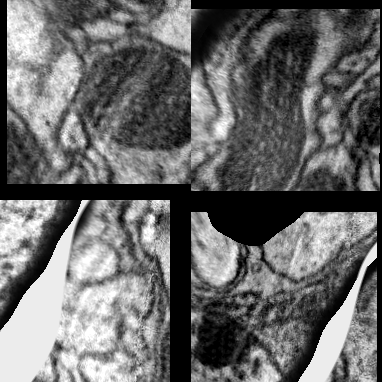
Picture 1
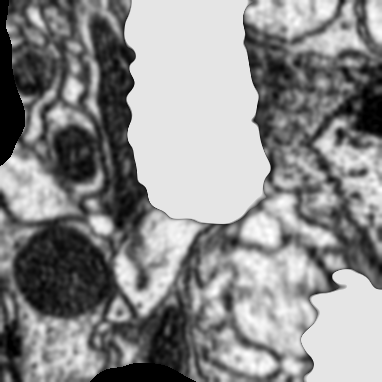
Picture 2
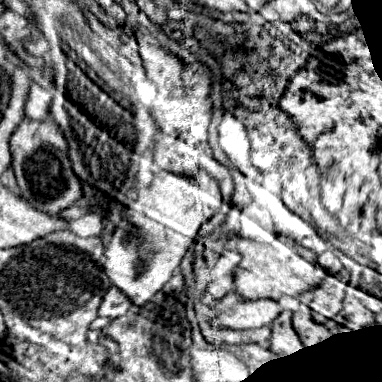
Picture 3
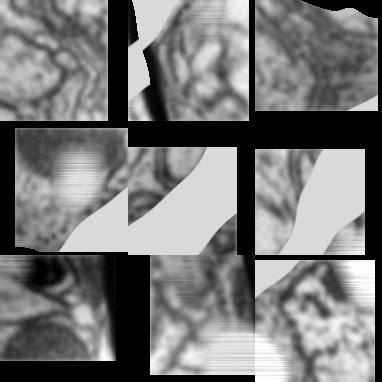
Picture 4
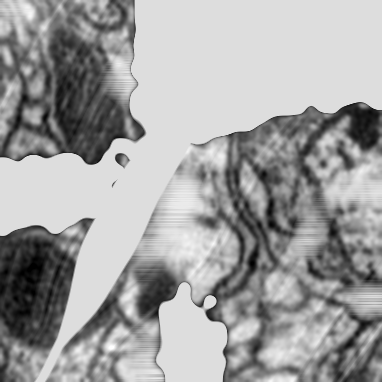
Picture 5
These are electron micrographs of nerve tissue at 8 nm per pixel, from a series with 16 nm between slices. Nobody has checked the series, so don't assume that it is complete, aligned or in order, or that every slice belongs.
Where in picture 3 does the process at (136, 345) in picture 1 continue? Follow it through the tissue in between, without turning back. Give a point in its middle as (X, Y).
(223, 286)

